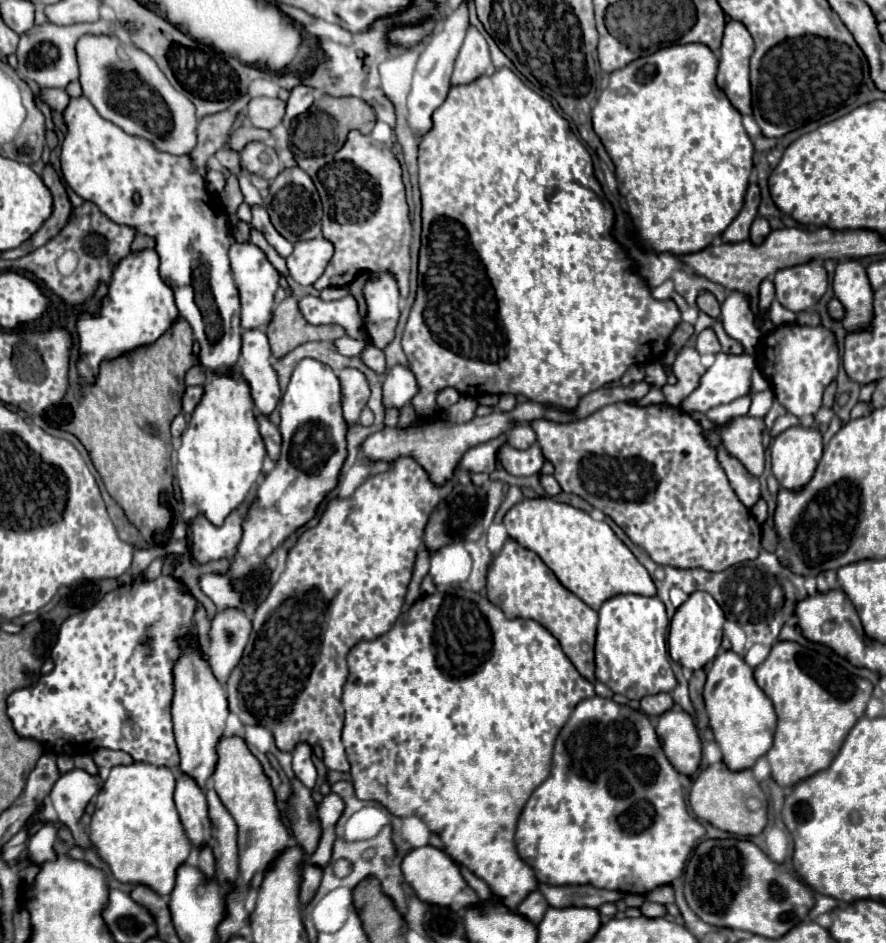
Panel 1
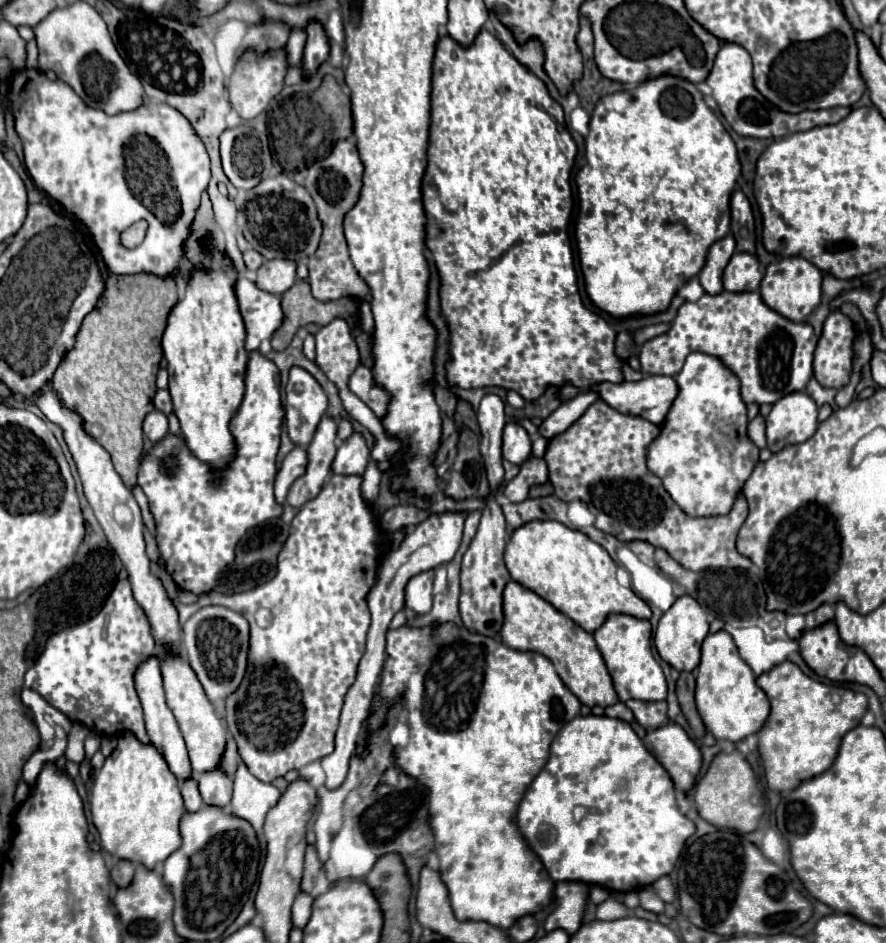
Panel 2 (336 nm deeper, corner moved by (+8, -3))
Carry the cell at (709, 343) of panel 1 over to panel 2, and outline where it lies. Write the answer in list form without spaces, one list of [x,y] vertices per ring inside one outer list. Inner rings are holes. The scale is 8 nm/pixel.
[[[692,353],[688,355],[682,371],[676,375],[678,397],[674,399],[664,423],[660,425],[660,435],[646,449],[646,465],[648,469],[662,479],[664,489],[670,493],[674,503],[690,517],[712,517],[726,515],[738,495],[746,479],[752,475],[758,465],[760,449],[748,439],[748,409],[740,397],[740,381],[720,359],[708,353]]]

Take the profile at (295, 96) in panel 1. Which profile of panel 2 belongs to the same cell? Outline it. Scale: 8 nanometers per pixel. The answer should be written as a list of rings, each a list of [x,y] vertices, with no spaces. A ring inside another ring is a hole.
[[[312,19],[306,25],[306,33],[308,33],[308,41],[304,47],[304,73],[314,75],[316,69],[328,59],[330,53],[330,39],[322,27],[320,21]]]

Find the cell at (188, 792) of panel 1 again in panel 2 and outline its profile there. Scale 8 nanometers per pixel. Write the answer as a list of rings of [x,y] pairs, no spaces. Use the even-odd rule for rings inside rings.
[[[150,655],[144,663],[140,663],[140,667],[136,669],[136,675],[134,675],[134,685],[136,685],[136,691],[138,691],[138,697],[140,697],[140,703],[142,703],[142,709],[144,709],[144,721],[146,721],[146,731],[148,731],[148,737],[150,737],[150,743],[158,747],[158,751],[166,757],[172,773],[184,781],[186,777],[190,777],[192,769],[190,769],[190,759],[188,759],[188,751],[186,751],[186,745],[184,745],[184,739],[180,735],[180,729],[178,729],[178,723],[172,715],[172,711],[168,709],[166,705],[166,699],[164,699],[164,687],[162,687],[162,675],[160,675],[160,661],[156,659],[156,655]]]

